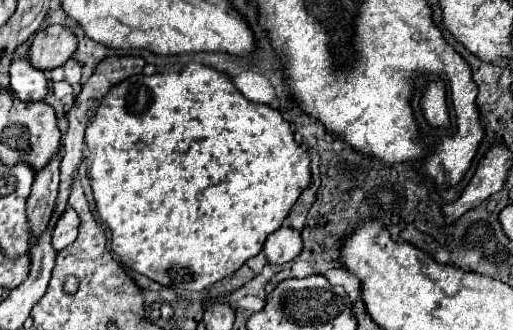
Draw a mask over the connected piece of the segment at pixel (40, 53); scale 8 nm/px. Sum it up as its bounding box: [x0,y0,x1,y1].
[30,24,78,70]

